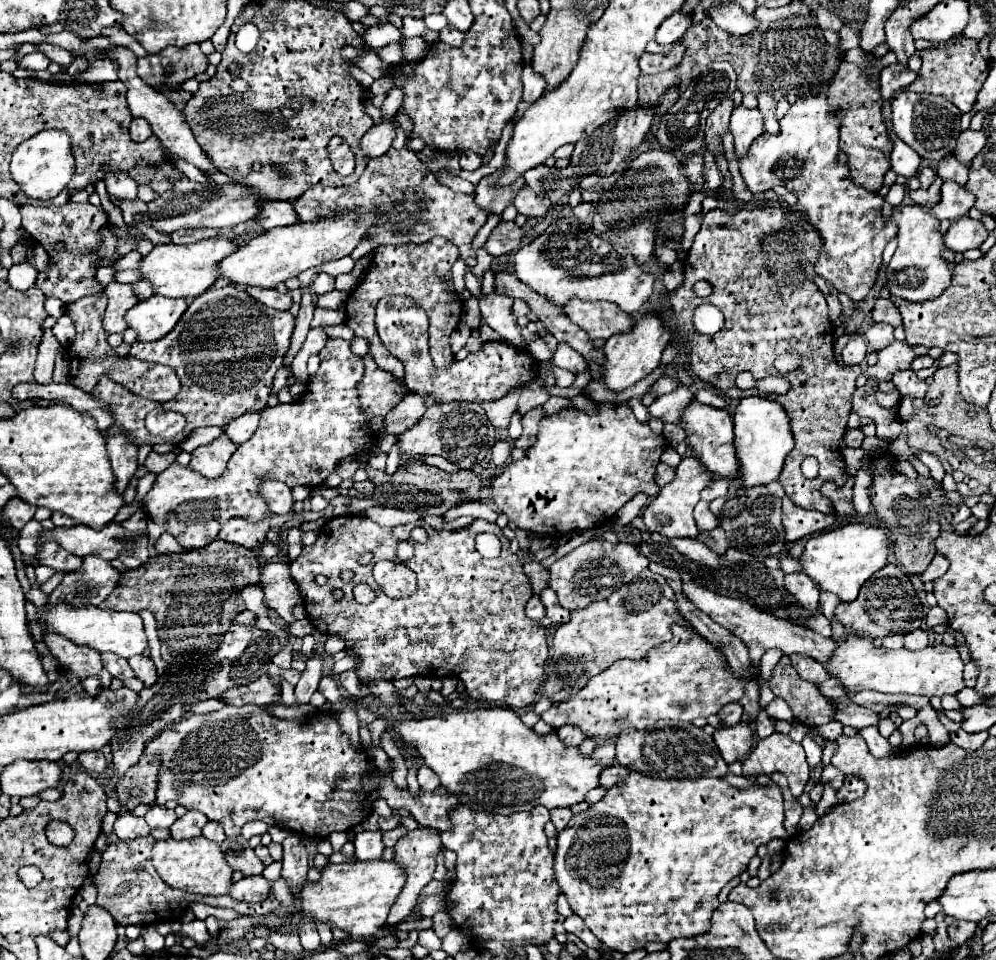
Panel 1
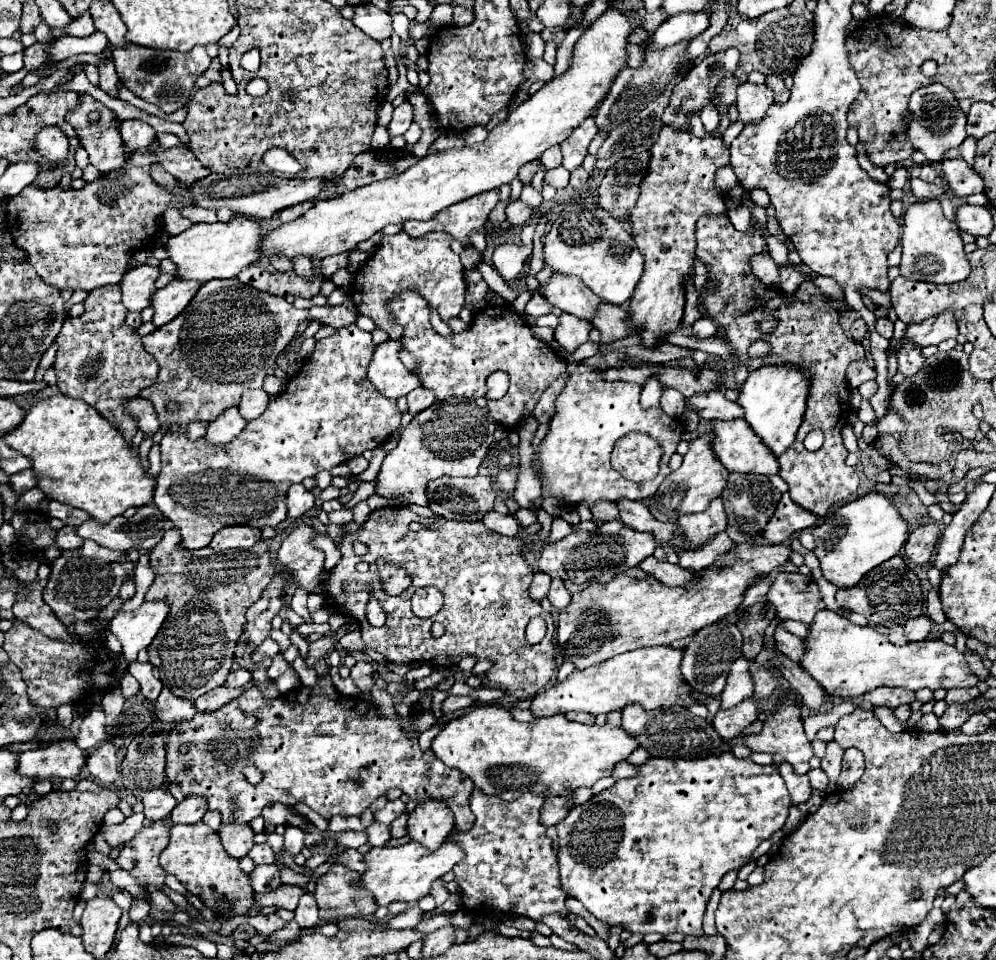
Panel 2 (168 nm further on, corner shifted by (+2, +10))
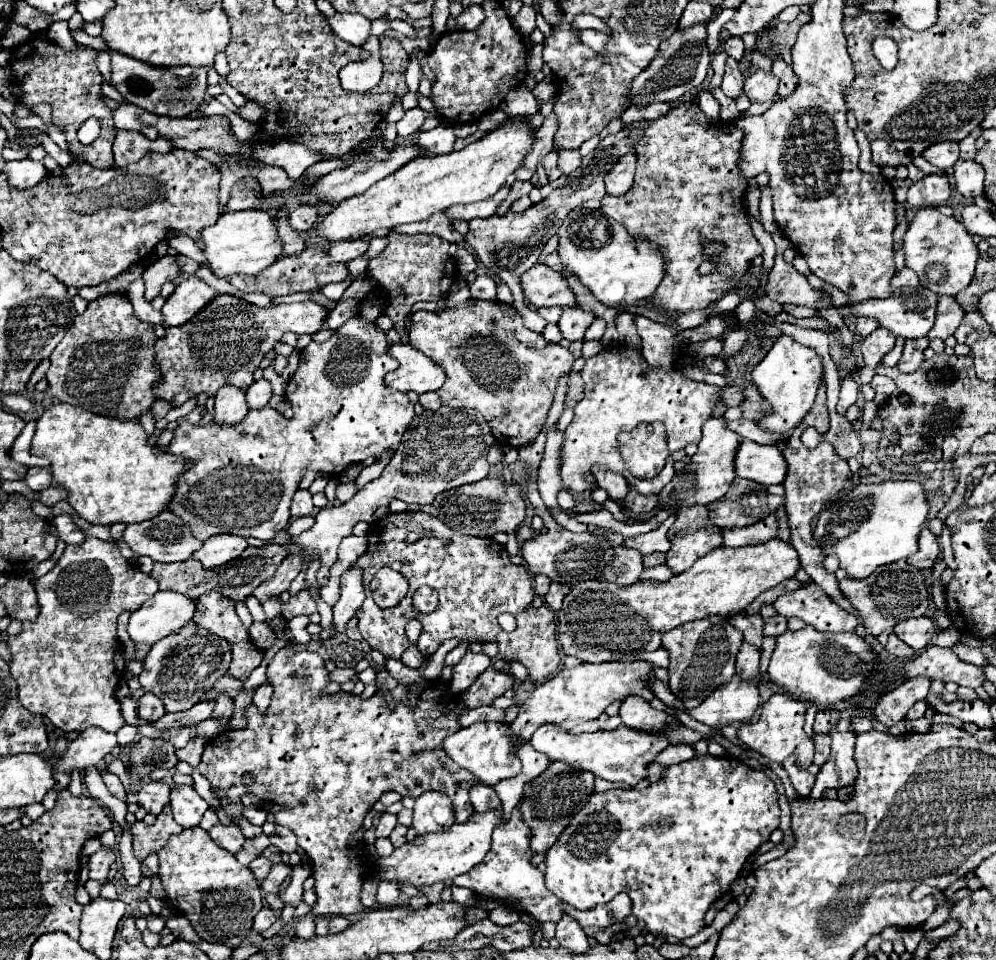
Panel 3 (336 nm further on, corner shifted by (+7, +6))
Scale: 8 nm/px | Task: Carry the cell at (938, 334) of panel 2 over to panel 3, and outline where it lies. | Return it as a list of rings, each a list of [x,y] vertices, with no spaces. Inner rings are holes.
[[[942,296],[938,302],[938,316],[934,322],[932,332],[928,334],[928,338],[942,338],[946,340],[948,336],[952,336],[956,332],[956,328],[960,326],[962,318],[964,318],[964,308],[960,308],[960,304],[950,298],[950,296]]]

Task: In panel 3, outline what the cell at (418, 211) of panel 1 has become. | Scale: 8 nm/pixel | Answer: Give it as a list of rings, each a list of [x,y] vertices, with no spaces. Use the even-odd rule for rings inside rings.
[[[504,184],[492,198],[486,198],[482,202],[474,202],[474,204],[468,204],[468,206],[452,206],[446,210],[446,214],[452,214],[452,216],[460,216],[460,218],[488,218],[492,214],[496,214],[496,210],[500,208],[500,204],[508,198],[508,192],[510,192],[510,186]]]

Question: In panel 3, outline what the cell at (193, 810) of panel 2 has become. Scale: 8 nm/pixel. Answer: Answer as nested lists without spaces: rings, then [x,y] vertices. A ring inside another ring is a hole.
[[[176,786],[170,792],[170,806],[172,806],[174,820],[182,828],[198,826],[204,812],[208,810],[208,804],[198,796],[194,786]]]

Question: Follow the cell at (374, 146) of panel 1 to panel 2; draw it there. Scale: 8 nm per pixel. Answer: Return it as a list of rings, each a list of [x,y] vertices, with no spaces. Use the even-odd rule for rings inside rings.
[[[403,102],[401,106],[397,106],[397,108],[393,110],[393,118],[391,118],[389,126],[387,126],[389,136],[405,134],[405,132],[409,130],[411,122],[413,122],[413,106],[411,106],[409,102]]]

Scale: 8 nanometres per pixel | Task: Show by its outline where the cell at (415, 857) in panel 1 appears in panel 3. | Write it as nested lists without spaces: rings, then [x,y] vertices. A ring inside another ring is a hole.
[[[424,792],[416,798],[412,828],[418,834],[442,832],[454,824],[454,808],[444,792]]]

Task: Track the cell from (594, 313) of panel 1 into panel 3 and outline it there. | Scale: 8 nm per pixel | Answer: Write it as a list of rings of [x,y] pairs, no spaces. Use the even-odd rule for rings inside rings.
[[[544,264],[532,266],[520,276],[520,286],[530,304],[540,306],[576,306],[576,298],[568,282]]]

